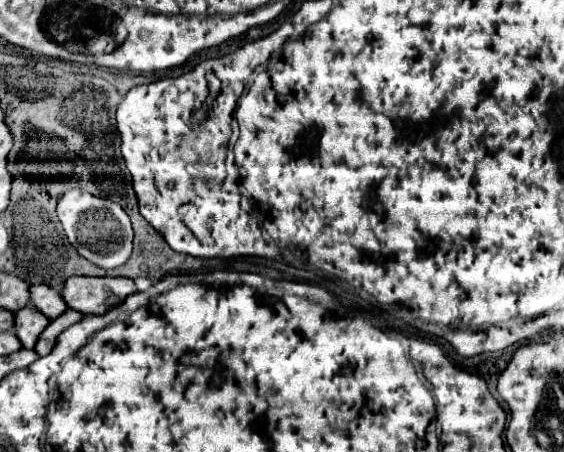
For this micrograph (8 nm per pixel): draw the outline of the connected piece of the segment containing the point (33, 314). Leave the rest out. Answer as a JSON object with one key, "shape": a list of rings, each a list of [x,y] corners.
{"shape":[[[26,306],[16,312],[16,336],[24,342],[24,348],[34,348],[38,336],[50,324],[50,318],[40,314],[34,306]]]}

